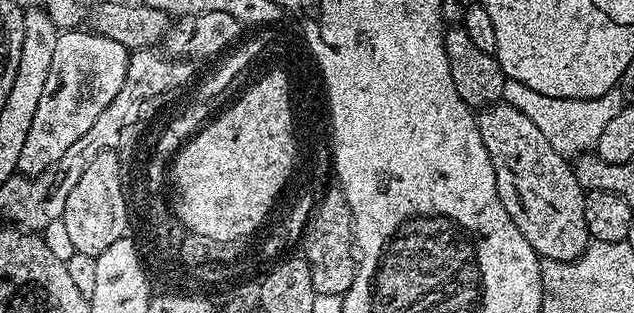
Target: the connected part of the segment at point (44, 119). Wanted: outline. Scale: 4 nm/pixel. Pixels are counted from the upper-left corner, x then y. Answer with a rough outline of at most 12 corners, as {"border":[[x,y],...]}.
{"border":[[58,32],[17,173],[47,171],[127,79],[130,50]]}

